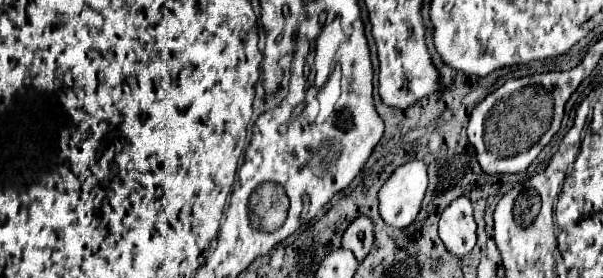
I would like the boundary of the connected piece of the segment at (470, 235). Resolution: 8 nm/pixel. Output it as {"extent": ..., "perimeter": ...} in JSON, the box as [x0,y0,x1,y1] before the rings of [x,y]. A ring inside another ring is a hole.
{"extent":[439,199,475,255],"perimeter":[[[455,199],[441,215],[439,237],[451,255],[469,255],[475,247],[475,221],[471,201]]]}

